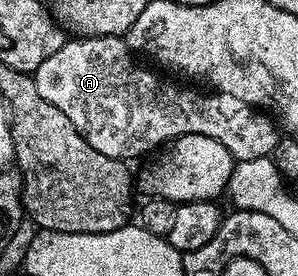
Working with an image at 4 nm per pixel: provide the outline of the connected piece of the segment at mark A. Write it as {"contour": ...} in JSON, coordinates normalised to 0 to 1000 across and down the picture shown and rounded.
{"contour":[[[399,130],[232,138],[208,174],[171,196],[171,210],[134,232],[107,283],[117,312],[131,312],[131,341],[144,341],[158,370],[198,384],[198,399],[238,428],[238,457],[252,457],[252,471],[265,471],[265,486],[332,543],[332,558],[359,558],[359,572],[446,587],[456,565],[510,536],[537,540],[607,489],[641,486],[732,504],[792,583],[913,569],[936,518],[936,464],[913,417],[846,391],[829,370],[802,370],[802,355],[775,355],[775,341],[591,319],[574,293],[537,290],[507,250],[470,246],[446,214],[453,203],[430,156]]]}

